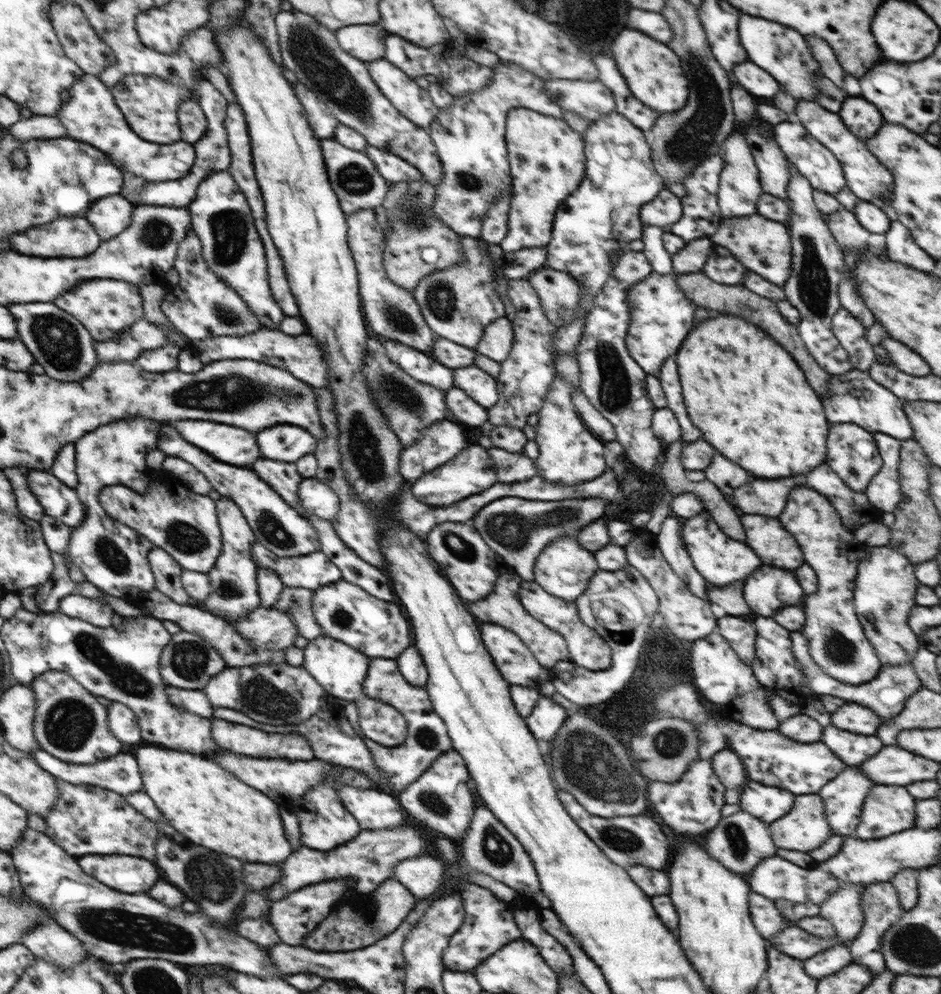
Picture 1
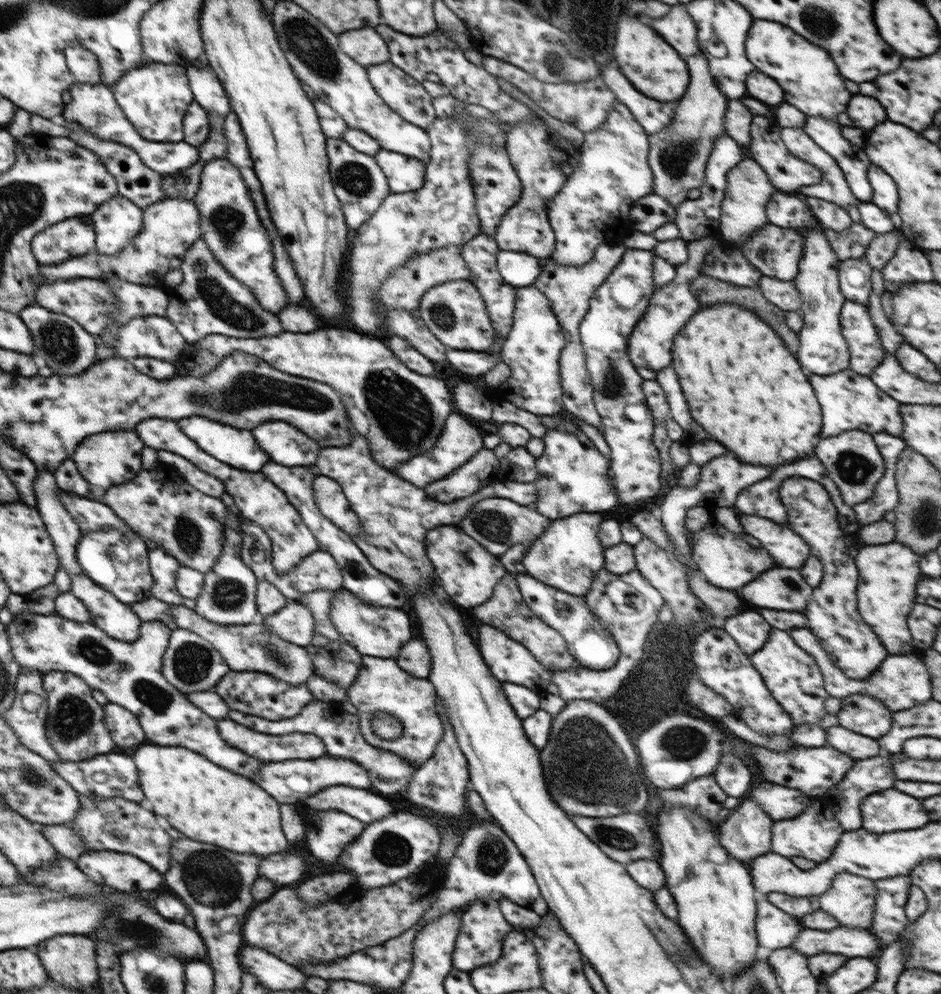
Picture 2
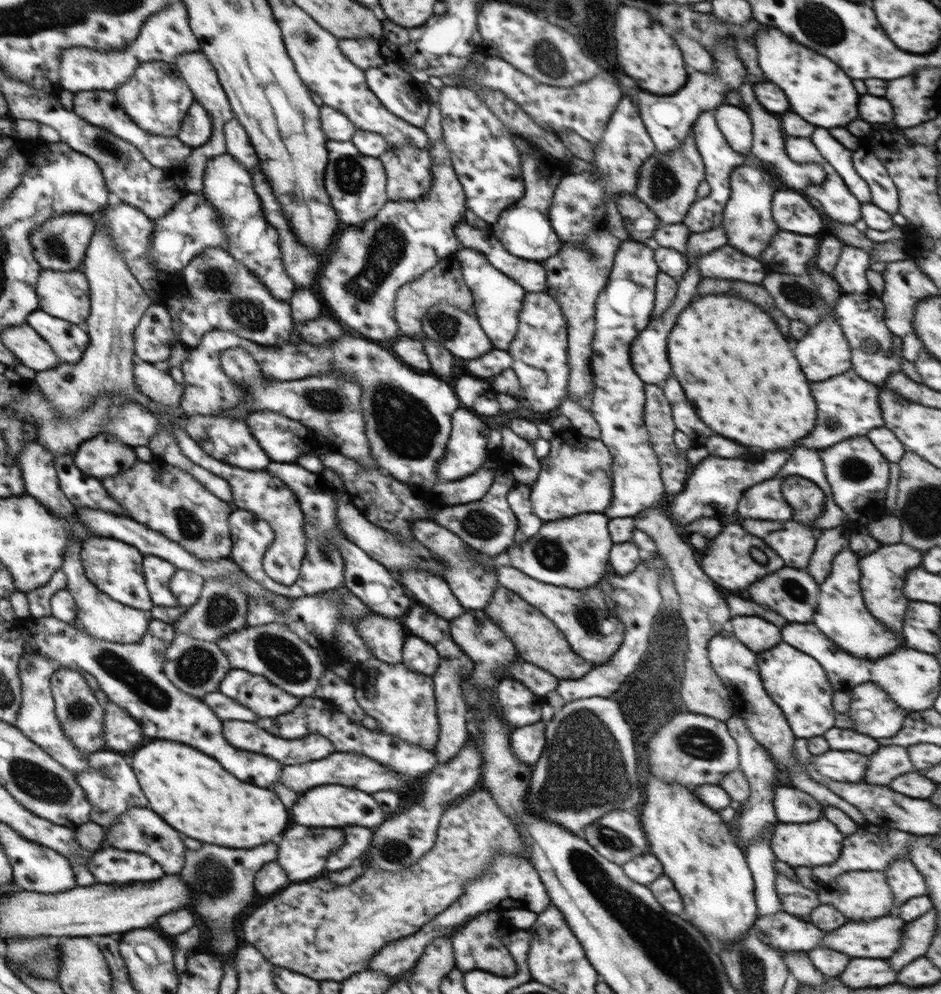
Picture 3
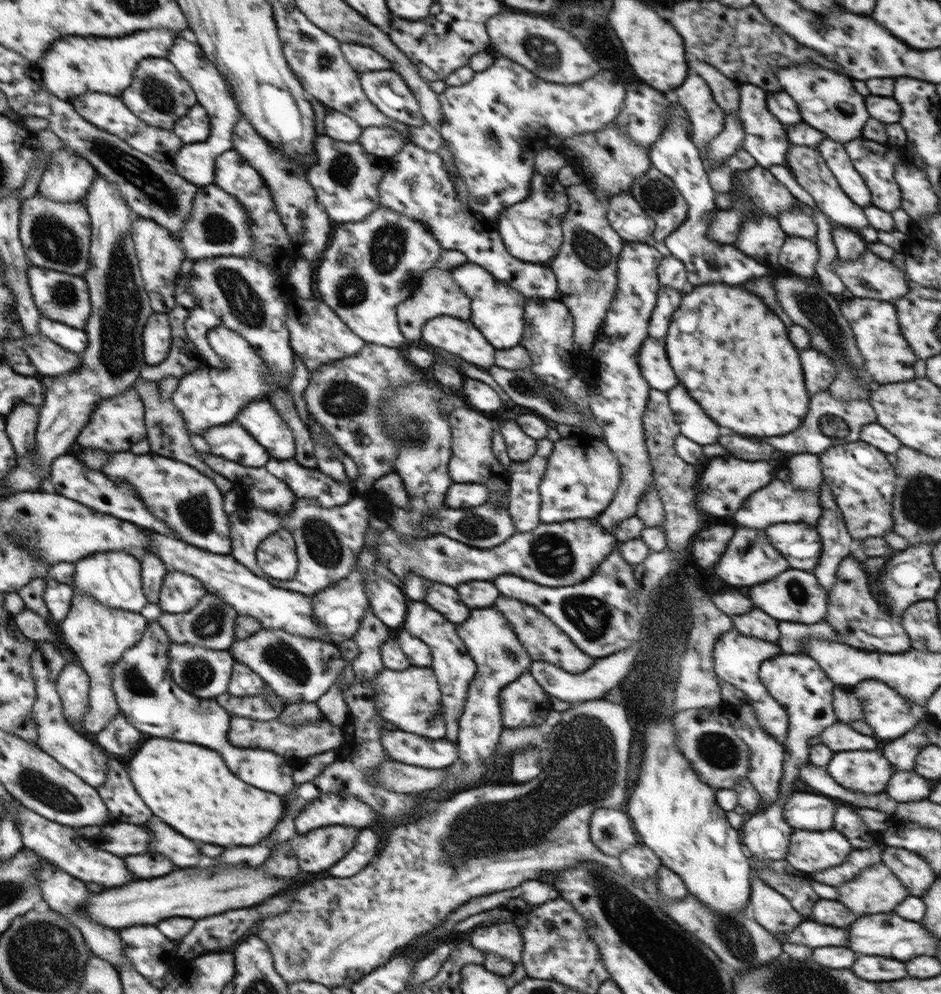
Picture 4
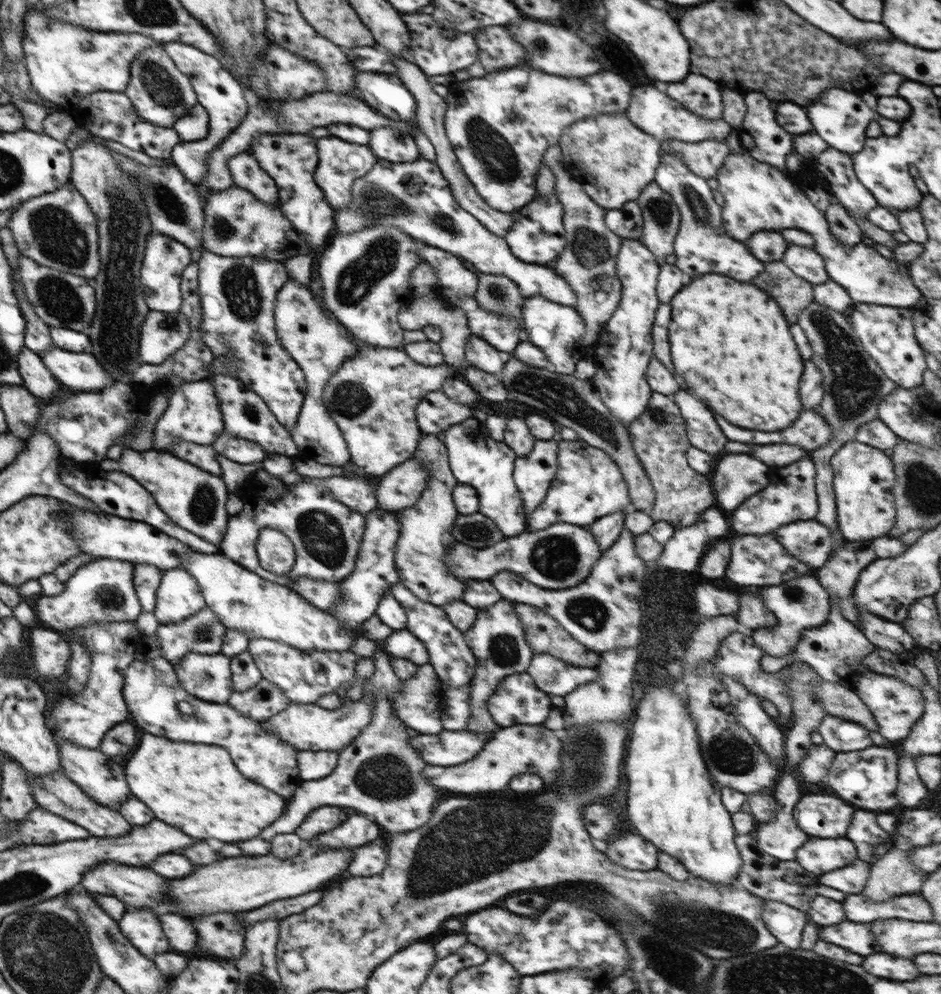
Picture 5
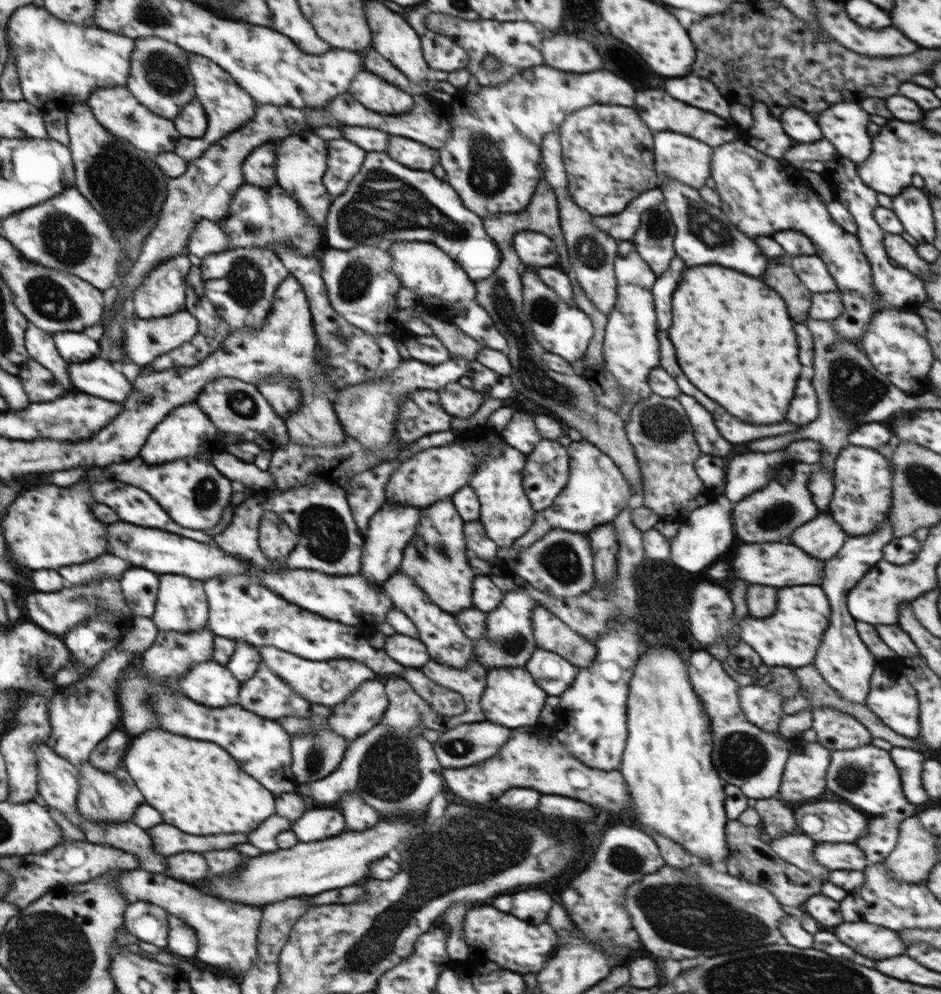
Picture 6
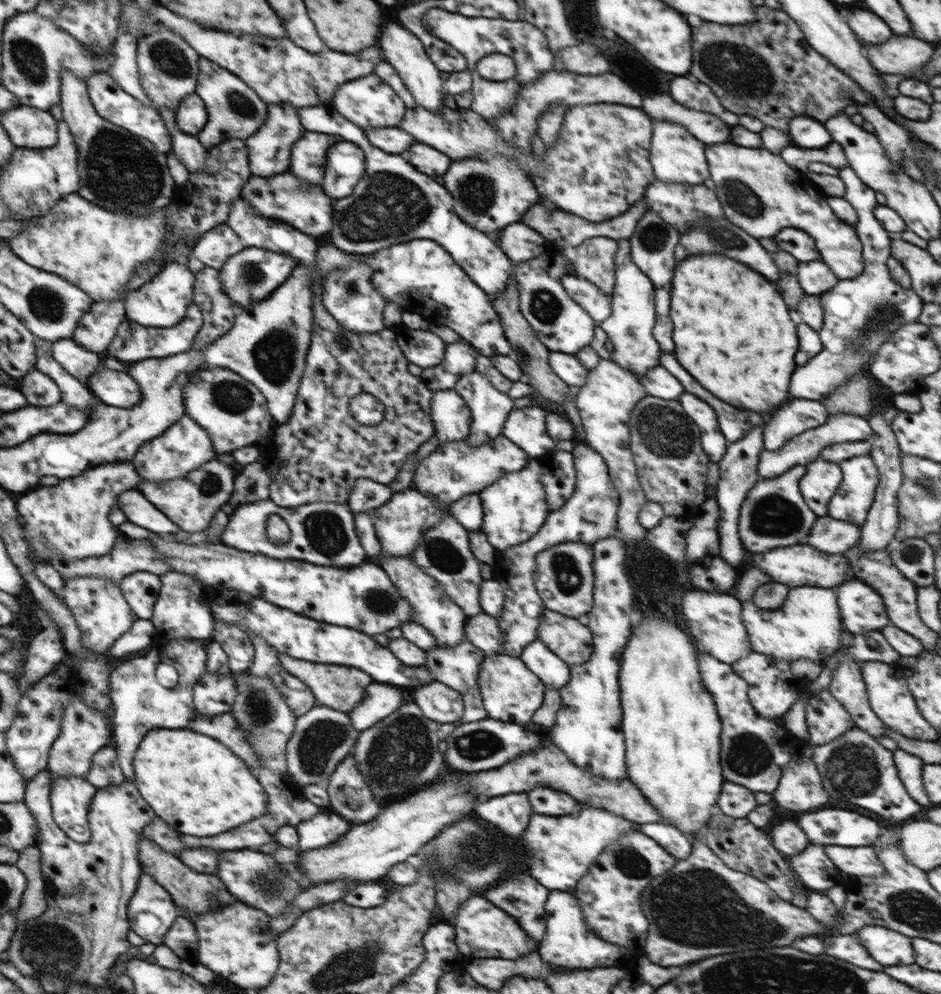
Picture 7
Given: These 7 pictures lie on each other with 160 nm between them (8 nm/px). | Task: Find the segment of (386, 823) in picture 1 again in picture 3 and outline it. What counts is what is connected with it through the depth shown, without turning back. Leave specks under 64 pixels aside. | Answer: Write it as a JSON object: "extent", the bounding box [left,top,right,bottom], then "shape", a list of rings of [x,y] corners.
{"extent":[292,785,384,829],"shape":[[[322,785],[320,788],[312,788],[312,790],[304,792],[296,800],[296,804],[292,808],[292,820],[302,826],[342,828],[343,826],[358,825],[373,829],[383,823],[384,812],[371,794],[360,792],[356,788]]]}

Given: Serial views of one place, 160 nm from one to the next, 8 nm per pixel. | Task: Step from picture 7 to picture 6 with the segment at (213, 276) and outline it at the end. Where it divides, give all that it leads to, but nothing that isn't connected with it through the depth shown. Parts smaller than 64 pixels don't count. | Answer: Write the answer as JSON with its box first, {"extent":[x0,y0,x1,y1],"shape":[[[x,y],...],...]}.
{"extent":[149,265,230,370],"shape":[[[191,265],[189,273],[186,275],[185,286],[185,311],[189,312],[198,320],[197,333],[182,346],[158,355],[151,363],[149,368],[152,370],[168,370],[175,366],[196,366],[200,364],[209,354],[212,354],[221,344],[222,341],[230,334],[230,327],[225,320],[221,319],[215,306],[205,295],[202,282],[201,268]]]}

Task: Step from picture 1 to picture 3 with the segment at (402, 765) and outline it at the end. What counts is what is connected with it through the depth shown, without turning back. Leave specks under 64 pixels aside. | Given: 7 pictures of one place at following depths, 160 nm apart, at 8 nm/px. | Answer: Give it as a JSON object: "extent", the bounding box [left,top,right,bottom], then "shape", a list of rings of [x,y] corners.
{"extent":[350,655,440,750],"shape":[[[372,655],[367,661],[354,665],[350,683],[355,688],[356,700],[364,713],[377,720],[376,732],[391,734],[397,740],[398,738],[399,740],[405,740],[426,750],[435,748],[435,744],[439,739],[440,727],[435,701],[435,684],[431,676],[408,670],[403,663],[390,664],[382,662]]]}

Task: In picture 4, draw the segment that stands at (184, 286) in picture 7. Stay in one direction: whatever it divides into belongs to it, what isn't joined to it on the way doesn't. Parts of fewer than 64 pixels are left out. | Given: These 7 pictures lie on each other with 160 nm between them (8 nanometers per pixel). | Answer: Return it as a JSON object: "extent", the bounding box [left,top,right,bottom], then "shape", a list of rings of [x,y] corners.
{"extent":[132,217,186,313],"shape":[[[138,217],[132,221],[132,239],[138,250],[139,268],[142,270],[143,283],[150,295],[151,307],[156,313],[170,312],[175,305],[174,291],[182,262],[186,259],[175,236],[153,220]]]}

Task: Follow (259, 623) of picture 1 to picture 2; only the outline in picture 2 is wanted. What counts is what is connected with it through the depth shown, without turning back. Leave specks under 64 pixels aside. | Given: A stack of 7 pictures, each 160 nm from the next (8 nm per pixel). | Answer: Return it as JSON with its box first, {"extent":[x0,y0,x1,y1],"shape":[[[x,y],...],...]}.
{"extent":[259,601,314,647],"shape":[[[297,601],[286,603],[278,612],[259,618],[269,630],[296,646],[308,647],[314,636],[314,619],[307,606]]]}

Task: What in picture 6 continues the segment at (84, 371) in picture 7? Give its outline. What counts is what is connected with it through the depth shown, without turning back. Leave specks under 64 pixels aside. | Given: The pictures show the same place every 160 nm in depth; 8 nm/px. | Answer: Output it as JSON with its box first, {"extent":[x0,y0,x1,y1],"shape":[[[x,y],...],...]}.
{"extent":[52,332,99,362],"shape":[[[57,332],[52,334],[58,352],[68,362],[84,362],[99,356],[99,341],[82,332]]]}

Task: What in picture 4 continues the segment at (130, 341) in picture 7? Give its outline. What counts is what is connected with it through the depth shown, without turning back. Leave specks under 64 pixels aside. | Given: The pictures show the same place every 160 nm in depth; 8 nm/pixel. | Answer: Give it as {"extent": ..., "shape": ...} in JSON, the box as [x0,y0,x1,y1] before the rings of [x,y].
{"extent":[143,312,171,364],"shape":[[[153,312],[143,328],[143,357],[146,364],[160,364],[169,355],[171,340],[171,324],[168,315]]]}

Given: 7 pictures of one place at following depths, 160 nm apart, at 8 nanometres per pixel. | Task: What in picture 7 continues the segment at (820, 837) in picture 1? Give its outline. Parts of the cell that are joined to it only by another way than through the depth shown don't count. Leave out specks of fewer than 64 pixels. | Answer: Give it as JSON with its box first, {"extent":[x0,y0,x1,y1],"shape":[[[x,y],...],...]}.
{"extent":[825,845,885,877],"shape":[[[825,845],[825,853],[834,866],[854,877],[879,877],[885,873],[877,850],[872,847],[843,847]]]}

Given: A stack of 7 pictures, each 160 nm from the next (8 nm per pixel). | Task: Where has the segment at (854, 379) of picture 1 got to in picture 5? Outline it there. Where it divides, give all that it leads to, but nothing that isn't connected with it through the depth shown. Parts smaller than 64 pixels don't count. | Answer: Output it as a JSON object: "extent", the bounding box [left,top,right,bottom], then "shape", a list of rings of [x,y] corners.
{"extent":[716,410,834,452],"shape":[[[804,410],[794,426],[780,432],[752,432],[736,428],[734,424],[728,424],[722,416],[716,416],[716,422],[720,424],[728,440],[738,440],[744,444],[792,445],[804,448],[804,451],[808,452],[828,445],[834,436],[818,410]]]}

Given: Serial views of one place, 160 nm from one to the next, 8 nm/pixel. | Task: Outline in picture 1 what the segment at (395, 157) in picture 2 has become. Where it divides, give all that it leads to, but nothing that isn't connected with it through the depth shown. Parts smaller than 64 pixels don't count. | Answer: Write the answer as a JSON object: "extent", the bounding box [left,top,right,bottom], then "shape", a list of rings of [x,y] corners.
{"extent":[364,145,423,183],"shape":[[[370,145],[365,148],[364,152],[373,162],[380,176],[383,176],[390,183],[423,179],[423,174],[416,167],[395,154]]]}

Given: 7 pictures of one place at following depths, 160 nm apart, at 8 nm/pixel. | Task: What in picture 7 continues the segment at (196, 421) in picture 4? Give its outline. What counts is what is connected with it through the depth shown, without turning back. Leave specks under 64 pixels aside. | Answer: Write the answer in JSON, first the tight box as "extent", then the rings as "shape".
{"extent":[132,416,216,483],"shape":[[[182,416],[182,420],[176,421],[176,424],[166,428],[166,432],[162,436],[145,443],[139,449],[132,464],[142,478],[159,483],[186,476],[186,473],[212,461],[216,456],[206,430],[200,428],[190,416]]]}

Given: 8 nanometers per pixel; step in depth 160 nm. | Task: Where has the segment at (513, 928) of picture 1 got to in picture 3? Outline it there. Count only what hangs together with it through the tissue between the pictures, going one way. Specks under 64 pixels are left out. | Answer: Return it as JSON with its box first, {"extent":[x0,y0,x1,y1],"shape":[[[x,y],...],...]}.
{"extent":[450,911,516,976],"shape":[[[488,911],[472,918],[466,925],[461,926],[450,936],[455,956],[455,968],[463,974],[470,975],[472,971],[496,972],[498,976],[512,976],[516,972],[515,960],[512,960],[506,946],[494,936],[500,922],[505,923],[505,918],[499,911]]]}

